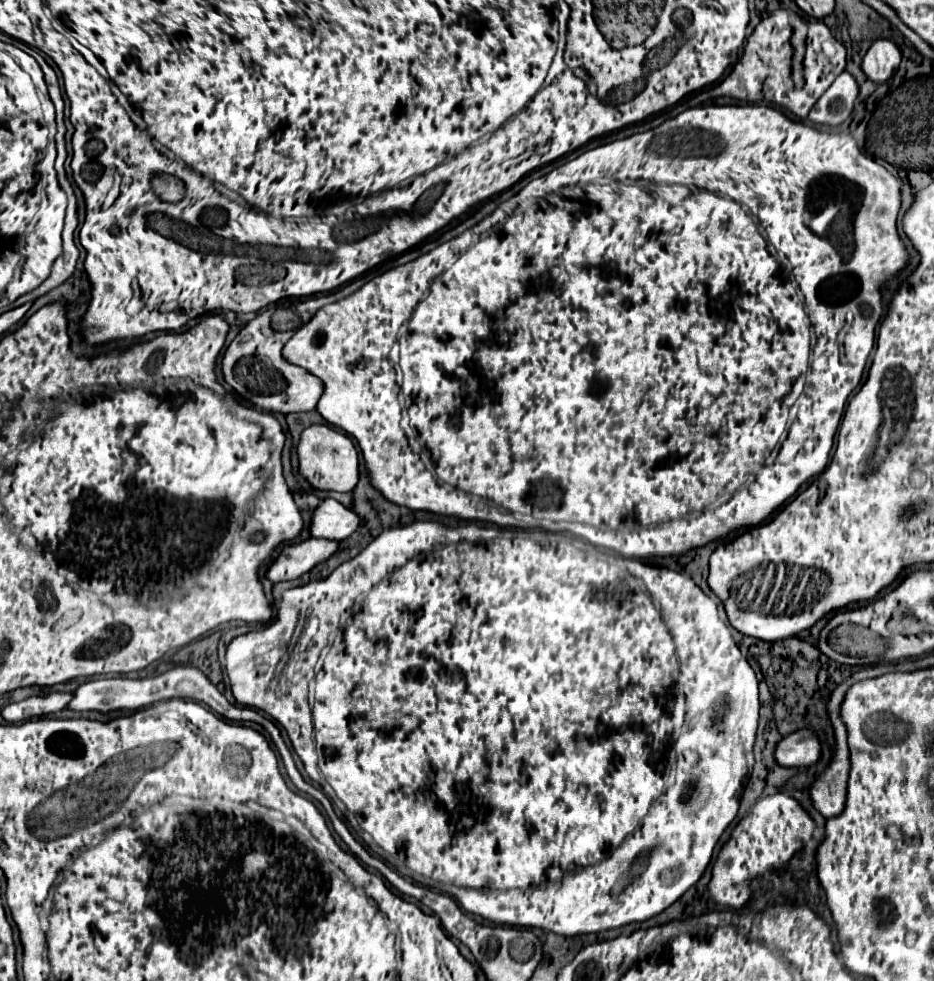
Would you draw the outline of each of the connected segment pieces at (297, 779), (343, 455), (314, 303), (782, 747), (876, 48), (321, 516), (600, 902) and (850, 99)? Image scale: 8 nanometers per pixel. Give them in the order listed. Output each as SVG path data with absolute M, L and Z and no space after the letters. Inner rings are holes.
M174 667L174 669L170 669L170 671L166 671L166 673L158 675L158 677L152 677L152 679L128 679L128 677L94 679L94 681L88 681L88 683L76 687L76 691L74 691L74 695L72 695L72 701L66 705L66 709L70 709L70 711L98 711L98 713L108 715L108 713L114 713L114 711L120 711L120 709L136 711L136 709L142 709L142 707L152 705L152 703L156 703L156 701L166 701L166 699L174 699L174 697L194 699L194 701L198 701L198 703L206 703L210 709L214 709L218 715L222 715L222 717L226 717L226 719L230 719L230 721L254 721L254 723L262 725L262 727L270 733L270 737L272 737L272 741L274 741L274 745L276 745L276 749L278 749L278 753L280 753L280 757L282 757L282 761L284 761L284 767L286 767L286 773L288 773L290 781L296 785L298 791L310 795L310 791L312 791L314 787L312 787L310 783L306 783L306 781L302 779L302 775L298 773L298 769L296 769L296 765L294 765L294 761L292 761L292 753L290 753L290 749L286 747L286 743L284 743L284 739L282 739L278 727L276 727L272 721L268 721L266 717L262 717L260 713L252 711L252 709L244 709L244 707L236 707L236 705L228 703L226 697L224 697L224 695L210 683L210 679L206 679L206 675L204 675L200 669L196 669L196 667Z
M312 425L302 431L298 441L298 473L314 489L352 491L358 483L358 453L344 433L328 425Z
M328 297L322 299L308 299L308 301L294 301L290 305L274 305L268 311L260 313L252 319L228 345L222 357L222 375L224 381L248 403L264 411L276 413L298 413L298 411L314 411L316 403L322 395L322 383L304 371L302 367L290 365L282 359L284 343L296 333L296 329L314 315L320 305L330 303Z
M796 731L778 741L774 759L780 767L806 767L820 757L820 743L810 731Z
M878 39L872 43L862 59L864 75L874 83L886 83L900 65L900 49L890 39Z
M324 499L312 513L310 535L330 541L342 541L352 535L358 525L360 519L352 509L346 509L336 499Z
M416 521L410 525L386 529L384 535L378 535L366 549L362 549L354 559L344 561L326 579L292 588L289 588L288 582L277 583L273 585L272 594L273 605L276 606L272 620L264 629L238 635L226 649L226 673L230 677L236 703L262 709L284 727L292 749L302 759L310 779L319 784L331 801L342 801L346 806L343 813L345 820L361 836L370 851L390 863L400 875L410 875L410 879L420 885L436 887L438 891L456 897L456 901L468 913L480 915L498 925L538 927L566 937L598 933L636 921L646 921L670 907L702 877L712 859L714 845L738 813L742 783L754 767L752 749L760 709L758 679L732 639L732 628L721 601L714 594L706 595L684 573L652 567L638 559L624 559L619 555L604 556L593 545L570 535L560 537L560 533L486 527L476 522L460 527L444 527L432 521ZM400 585L406 585L406 591L410 591L408 599L402 599ZM302 611L318 617L318 629L312 639L310 633L302 633L298 637L294 647L296 667L282 671L282 677L276 681L274 673L278 661L288 651ZM344 611L350 611L350 617L342 629L342 635L332 643L322 671L316 675L316 703L310 717L308 683L314 677L314 663L318 661L320 651L328 643L330 631L336 629ZM690 779L696 779L696 791L692 797ZM646 851L648 867L642 873L634 873L634 863ZM620 877L626 877L626 883L630 883L628 887L622 887L622 891L618 885Z
M844 71L842 75L836 77L830 89L816 101L808 119L816 125L836 127L848 119L856 97L858 97L858 85L854 77L848 71Z

